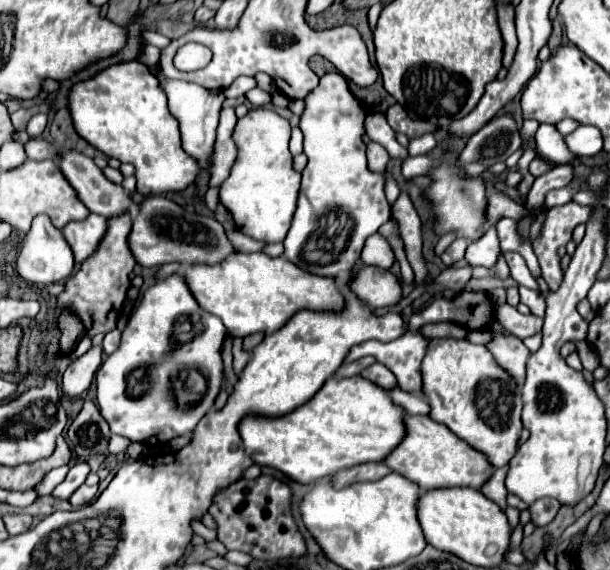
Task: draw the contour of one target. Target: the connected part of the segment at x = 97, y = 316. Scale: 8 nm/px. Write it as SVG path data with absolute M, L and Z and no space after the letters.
M128 214L112 218L108 234L98 246L96 254L82 264L82 268L68 278L66 290L58 296L58 312L64 306L72 306L84 322L86 336L96 336L100 332L110 332L116 328L116 322L124 308L126 292L130 288L130 272L136 266L136 258L128 250L128 230L132 230L132 218Z

